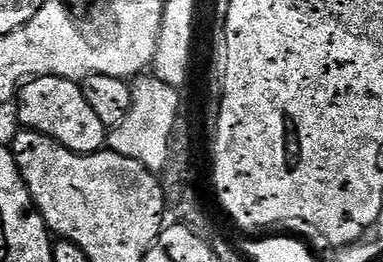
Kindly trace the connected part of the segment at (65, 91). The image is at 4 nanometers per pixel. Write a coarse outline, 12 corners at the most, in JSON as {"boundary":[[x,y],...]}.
{"boundary":[[75,80],[22,84],[18,119],[62,147],[95,155],[108,143]]}

